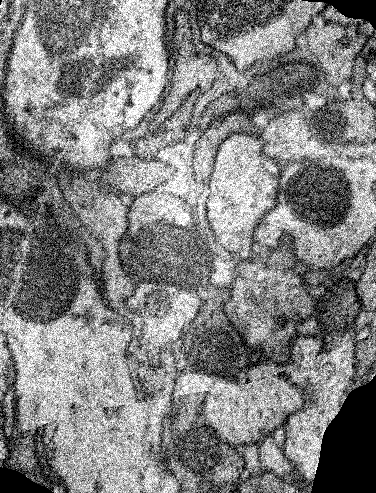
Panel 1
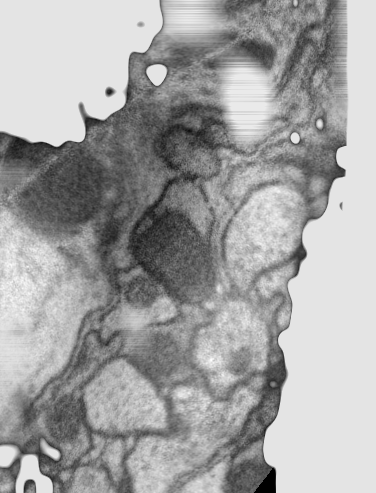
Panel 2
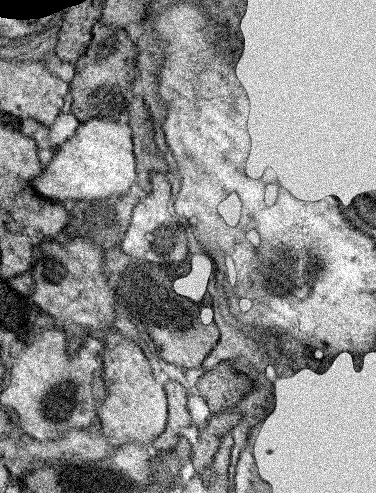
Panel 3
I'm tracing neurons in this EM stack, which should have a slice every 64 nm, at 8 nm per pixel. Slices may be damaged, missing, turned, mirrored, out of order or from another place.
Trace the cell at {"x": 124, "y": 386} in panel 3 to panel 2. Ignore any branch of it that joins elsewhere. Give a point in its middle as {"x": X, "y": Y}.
{"x": 256, "y": 239}

